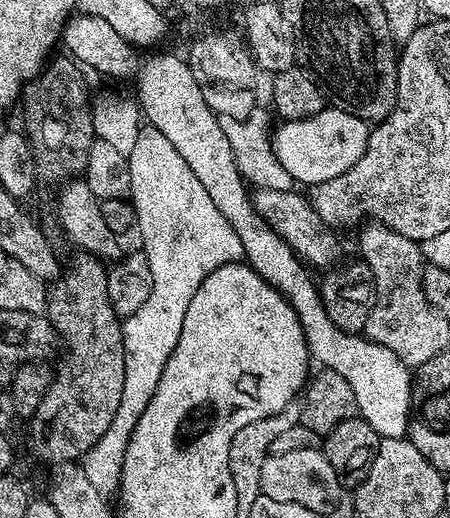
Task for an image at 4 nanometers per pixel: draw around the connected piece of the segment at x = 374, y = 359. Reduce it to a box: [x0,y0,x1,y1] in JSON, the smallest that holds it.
[134,53,414,438]

